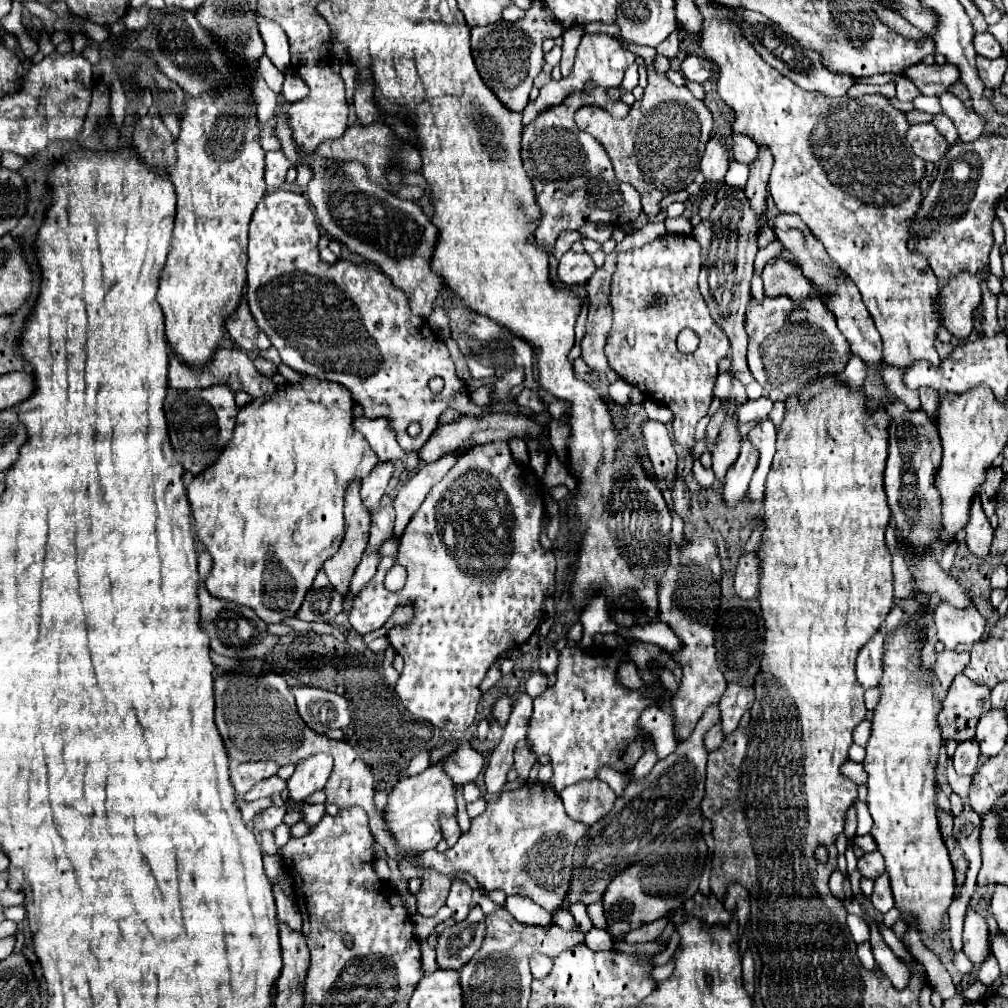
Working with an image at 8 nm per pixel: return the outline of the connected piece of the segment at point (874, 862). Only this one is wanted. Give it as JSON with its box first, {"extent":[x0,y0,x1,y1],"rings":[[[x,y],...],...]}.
{"extent":[858,850,884,878],"rings":[[[876,850],[876,852],[870,852],[870,854],[864,854],[862,858],[858,858],[858,870],[864,878],[876,878],[878,874],[884,872],[884,860],[882,860],[882,854]]]}

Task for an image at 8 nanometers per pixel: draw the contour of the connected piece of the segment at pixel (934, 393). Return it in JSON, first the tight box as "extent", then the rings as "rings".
{"extent":[918,387,940,416],"rings":[[[921,387],[918,391],[922,410],[924,410],[928,416],[934,416],[936,406],[939,406],[940,403],[938,390],[932,390],[932,388],[926,388],[925,390],[924,387]]]}

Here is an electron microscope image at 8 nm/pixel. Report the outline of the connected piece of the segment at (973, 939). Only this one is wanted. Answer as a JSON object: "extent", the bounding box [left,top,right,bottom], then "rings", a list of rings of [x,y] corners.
{"extent":[964,906,988,964],"rings":[[[970,906],[964,916],[964,954],[974,962],[982,964],[988,956],[988,928],[986,920]]]}

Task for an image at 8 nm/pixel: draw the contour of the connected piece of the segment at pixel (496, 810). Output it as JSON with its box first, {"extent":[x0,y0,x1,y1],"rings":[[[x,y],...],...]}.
{"extent":[418,782,588,912],"rings":[[[540,782],[522,784],[522,788],[506,790],[500,794],[498,800],[488,802],[486,810],[472,820],[470,830],[462,834],[460,840],[450,848],[448,862],[446,862],[446,852],[438,852],[438,850],[422,852],[418,862],[428,864],[430,868],[450,878],[454,876],[456,870],[470,872],[486,892],[502,890],[506,894],[522,894],[550,912],[552,908],[562,904],[562,896],[566,894],[566,888],[570,886],[570,860],[574,856],[574,844],[586,832],[588,832],[588,826],[574,824],[574,820],[566,820],[562,800],[558,800],[558,794],[548,784],[540,784]]]}

